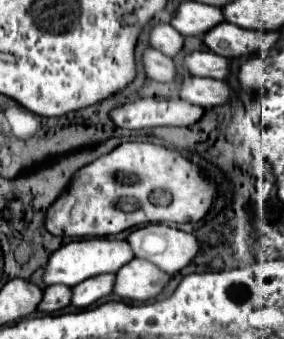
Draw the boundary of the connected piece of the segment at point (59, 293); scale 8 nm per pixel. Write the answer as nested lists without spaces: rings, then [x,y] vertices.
[[[52,285],[52,287],[44,289],[44,297],[38,305],[38,311],[54,313],[54,311],[64,309],[68,305],[68,301],[70,301],[70,289],[64,285]]]

